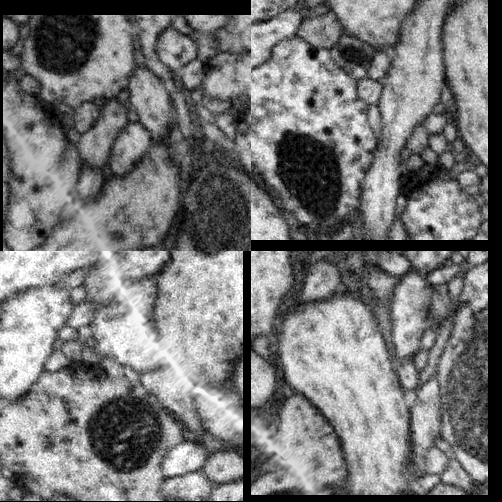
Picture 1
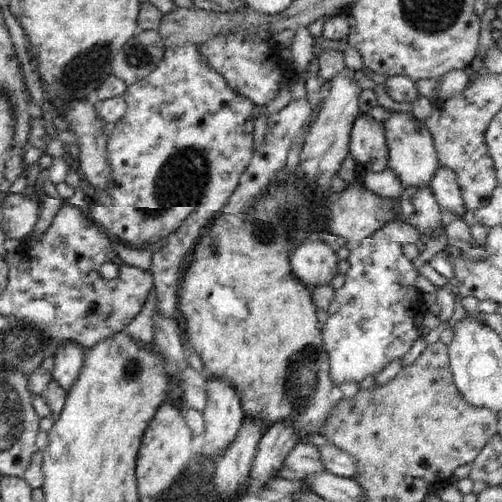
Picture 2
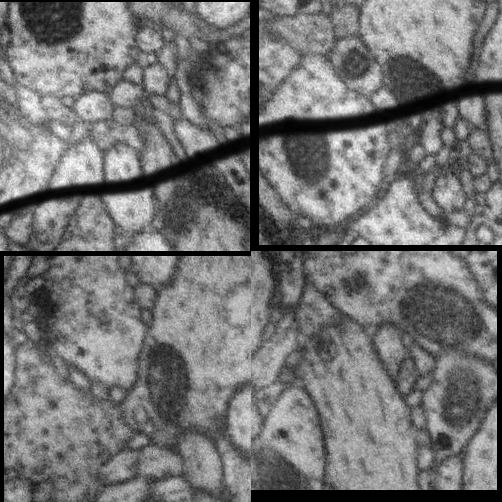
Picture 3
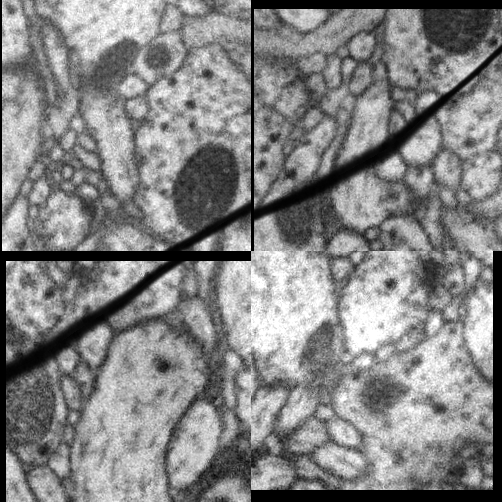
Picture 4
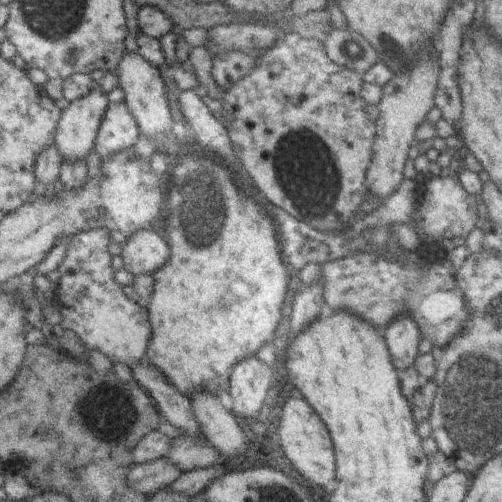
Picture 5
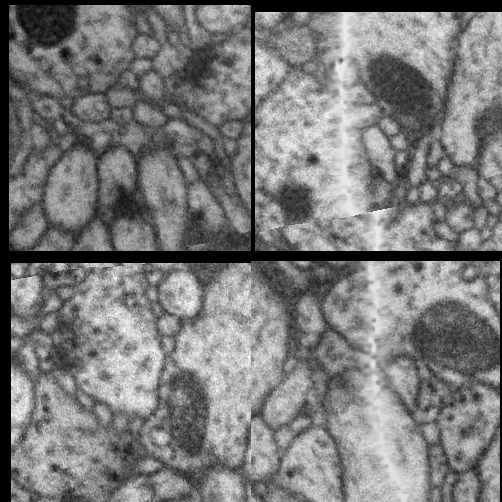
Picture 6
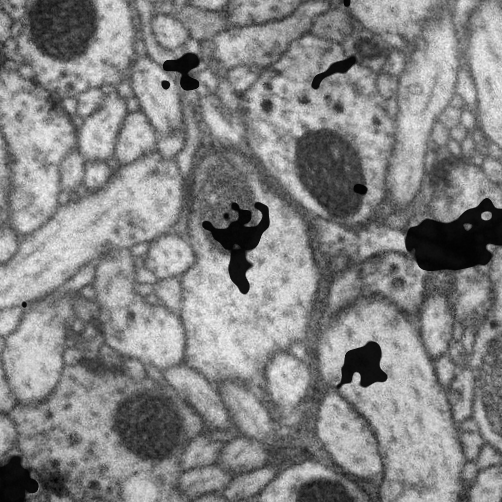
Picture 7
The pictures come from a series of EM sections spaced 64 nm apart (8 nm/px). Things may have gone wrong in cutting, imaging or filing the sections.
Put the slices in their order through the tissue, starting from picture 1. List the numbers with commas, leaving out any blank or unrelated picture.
1, 7, 5, 4, 2, 3, 6

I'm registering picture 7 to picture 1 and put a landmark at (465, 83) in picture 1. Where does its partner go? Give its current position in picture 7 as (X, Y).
(481, 69)

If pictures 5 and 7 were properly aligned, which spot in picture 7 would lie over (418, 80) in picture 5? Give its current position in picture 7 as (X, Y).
(434, 74)

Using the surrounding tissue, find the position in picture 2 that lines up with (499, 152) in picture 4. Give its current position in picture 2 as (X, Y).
(492, 156)

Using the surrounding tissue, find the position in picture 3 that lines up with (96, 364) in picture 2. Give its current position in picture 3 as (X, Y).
(362, 339)

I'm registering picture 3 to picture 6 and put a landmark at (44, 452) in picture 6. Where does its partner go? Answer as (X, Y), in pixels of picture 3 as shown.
(22, 429)

